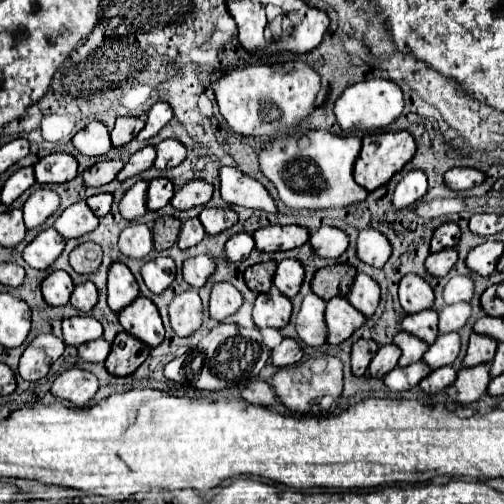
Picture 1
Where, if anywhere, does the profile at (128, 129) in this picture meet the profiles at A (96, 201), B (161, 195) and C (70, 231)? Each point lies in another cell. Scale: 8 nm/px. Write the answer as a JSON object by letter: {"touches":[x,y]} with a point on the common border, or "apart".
{"A":"apart","B":"apart","C":"apart"}

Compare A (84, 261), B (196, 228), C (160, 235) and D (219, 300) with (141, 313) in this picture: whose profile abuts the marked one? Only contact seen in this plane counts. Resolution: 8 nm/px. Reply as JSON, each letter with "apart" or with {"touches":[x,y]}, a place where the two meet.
{"A":"apart","B":"apart","C":"apart","D":"apart"}

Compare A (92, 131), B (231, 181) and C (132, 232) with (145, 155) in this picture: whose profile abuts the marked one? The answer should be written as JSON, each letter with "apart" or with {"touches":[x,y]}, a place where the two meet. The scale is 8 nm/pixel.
{"A":"apart","B":"apart","C":"apart"}

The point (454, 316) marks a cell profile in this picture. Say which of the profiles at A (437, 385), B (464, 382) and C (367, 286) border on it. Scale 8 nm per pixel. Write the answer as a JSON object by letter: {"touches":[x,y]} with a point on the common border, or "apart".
{"A":"apart","B":"apart","C":"apart"}

